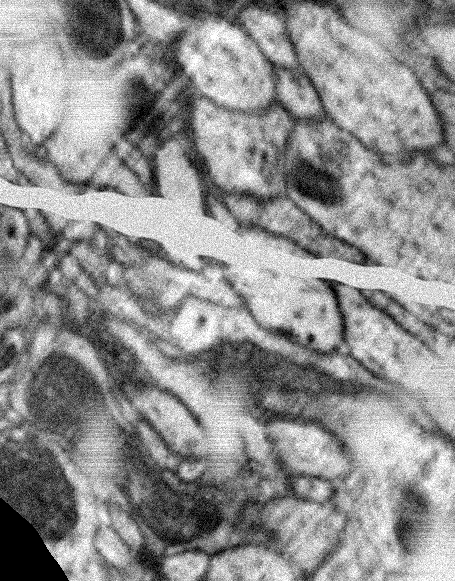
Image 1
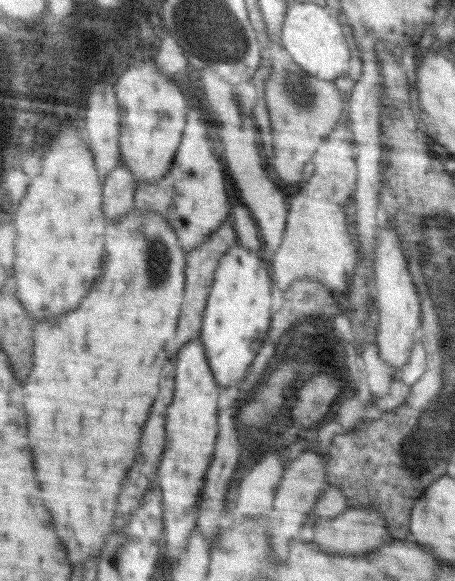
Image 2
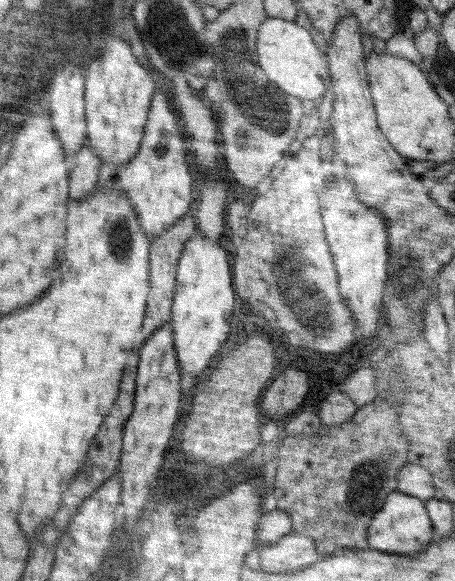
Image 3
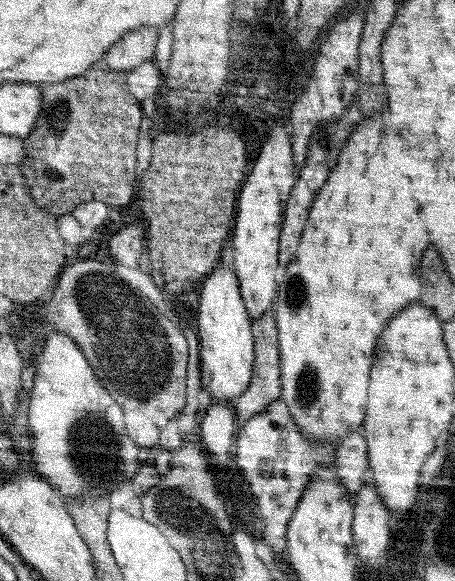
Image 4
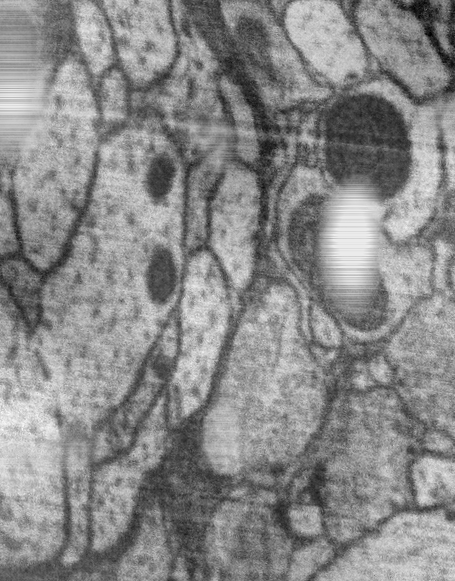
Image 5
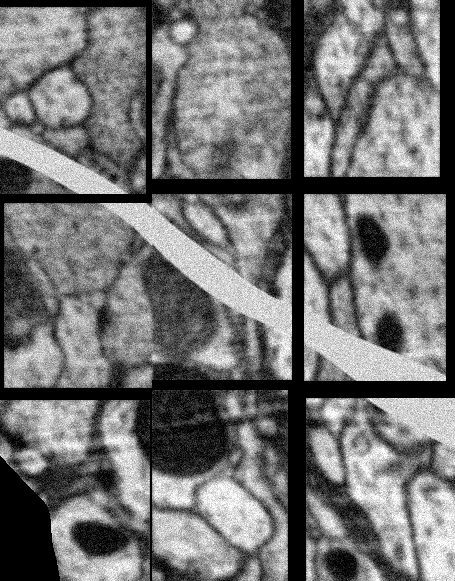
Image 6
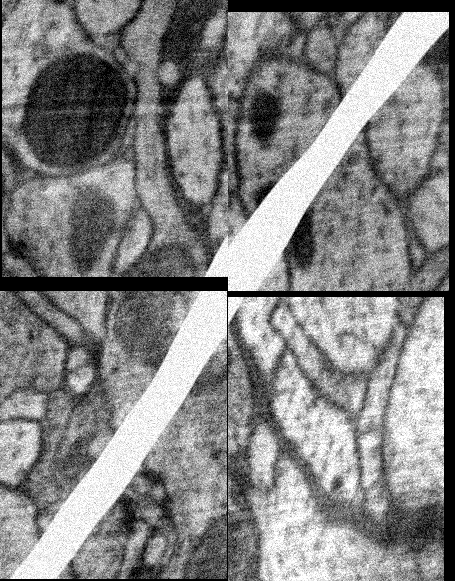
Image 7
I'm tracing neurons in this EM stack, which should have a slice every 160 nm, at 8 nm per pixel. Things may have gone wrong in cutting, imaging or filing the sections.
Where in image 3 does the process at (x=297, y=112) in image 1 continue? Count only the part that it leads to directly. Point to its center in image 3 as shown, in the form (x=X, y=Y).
(x=85, y=176)

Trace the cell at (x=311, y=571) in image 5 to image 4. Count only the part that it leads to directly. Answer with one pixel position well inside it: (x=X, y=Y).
(x=133, y=50)

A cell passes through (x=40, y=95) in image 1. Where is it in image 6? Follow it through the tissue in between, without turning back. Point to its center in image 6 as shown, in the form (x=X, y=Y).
(x=243, y=521)

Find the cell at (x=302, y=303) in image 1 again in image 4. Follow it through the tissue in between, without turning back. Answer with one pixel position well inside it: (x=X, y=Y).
(x=226, y=359)

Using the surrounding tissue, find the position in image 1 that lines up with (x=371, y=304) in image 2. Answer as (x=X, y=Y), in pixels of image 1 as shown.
(x=155, y=369)

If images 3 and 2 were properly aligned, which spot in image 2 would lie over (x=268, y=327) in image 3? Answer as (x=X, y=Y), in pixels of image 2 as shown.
(x=308, y=311)

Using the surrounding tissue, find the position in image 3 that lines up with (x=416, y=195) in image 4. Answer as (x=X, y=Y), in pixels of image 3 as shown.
(x=3, y=401)

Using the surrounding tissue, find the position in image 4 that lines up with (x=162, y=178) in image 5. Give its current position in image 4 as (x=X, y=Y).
(x=298, y=414)

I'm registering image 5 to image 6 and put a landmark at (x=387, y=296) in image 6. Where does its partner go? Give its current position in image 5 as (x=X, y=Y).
(x=159, y=188)

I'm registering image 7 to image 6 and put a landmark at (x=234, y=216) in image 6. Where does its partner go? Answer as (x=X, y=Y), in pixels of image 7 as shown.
(x=152, y=271)

